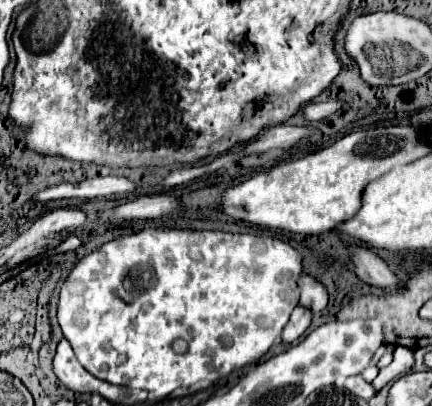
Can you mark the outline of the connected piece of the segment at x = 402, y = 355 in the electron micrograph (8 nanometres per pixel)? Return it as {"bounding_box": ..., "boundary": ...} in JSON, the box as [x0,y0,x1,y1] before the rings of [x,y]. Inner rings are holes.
{"bounding_box":[372,347,414,389],"boundary":[[[396,347],[394,351],[394,361],[390,365],[380,369],[378,377],[372,381],[376,389],[382,389],[390,381],[398,379],[402,374],[412,371],[414,367],[414,351],[410,347]]]}

